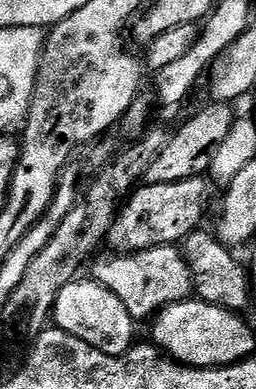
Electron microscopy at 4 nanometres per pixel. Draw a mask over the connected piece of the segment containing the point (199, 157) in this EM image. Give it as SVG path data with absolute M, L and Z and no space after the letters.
M208 102L208 107L203 107L192 119L187 119L174 132L167 136L167 144L153 157L147 167L145 176L147 183L165 185L173 181L185 181L189 177L198 175L206 176L211 162L219 155L223 142L231 135L235 127L235 107L230 103Z

